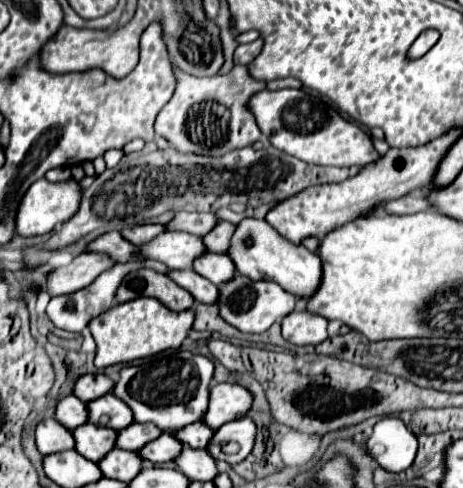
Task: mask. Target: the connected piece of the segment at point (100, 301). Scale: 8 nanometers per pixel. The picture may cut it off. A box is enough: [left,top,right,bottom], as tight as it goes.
[47,261,169,333]

